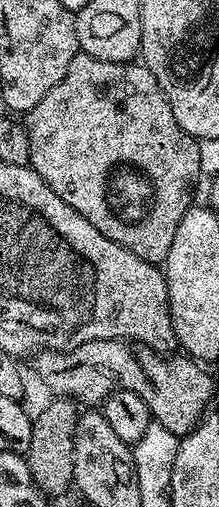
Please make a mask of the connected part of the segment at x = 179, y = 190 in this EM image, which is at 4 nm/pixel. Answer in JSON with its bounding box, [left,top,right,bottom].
[24,51,202,265]

